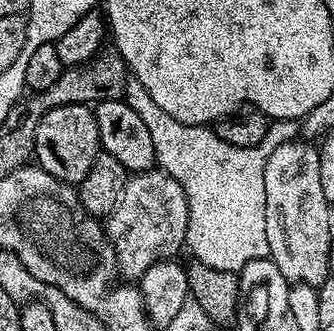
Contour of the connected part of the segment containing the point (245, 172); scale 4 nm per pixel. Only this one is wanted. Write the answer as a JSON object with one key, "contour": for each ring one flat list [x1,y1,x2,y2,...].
{"contour":[[131,79,127,83,125,100,133,111,137,111,149,127,149,135,153,135,153,151,158,168,168,173,181,187,189,203,189,227,187,228,186,248,191,249,191,257,205,263,209,267,217,267,217,271,238,273,253,259,261,259,269,254,269,239,265,239,265,163,269,155,278,145,286,141,296,140,301,133,298,120,272,120,267,127,265,139,253,147,233,147,233,143,225,143,216,135,214,128,205,125,190,125,173,119,173,115,165,115,153,99,149,99,149,91,141,87,141,83]]}

